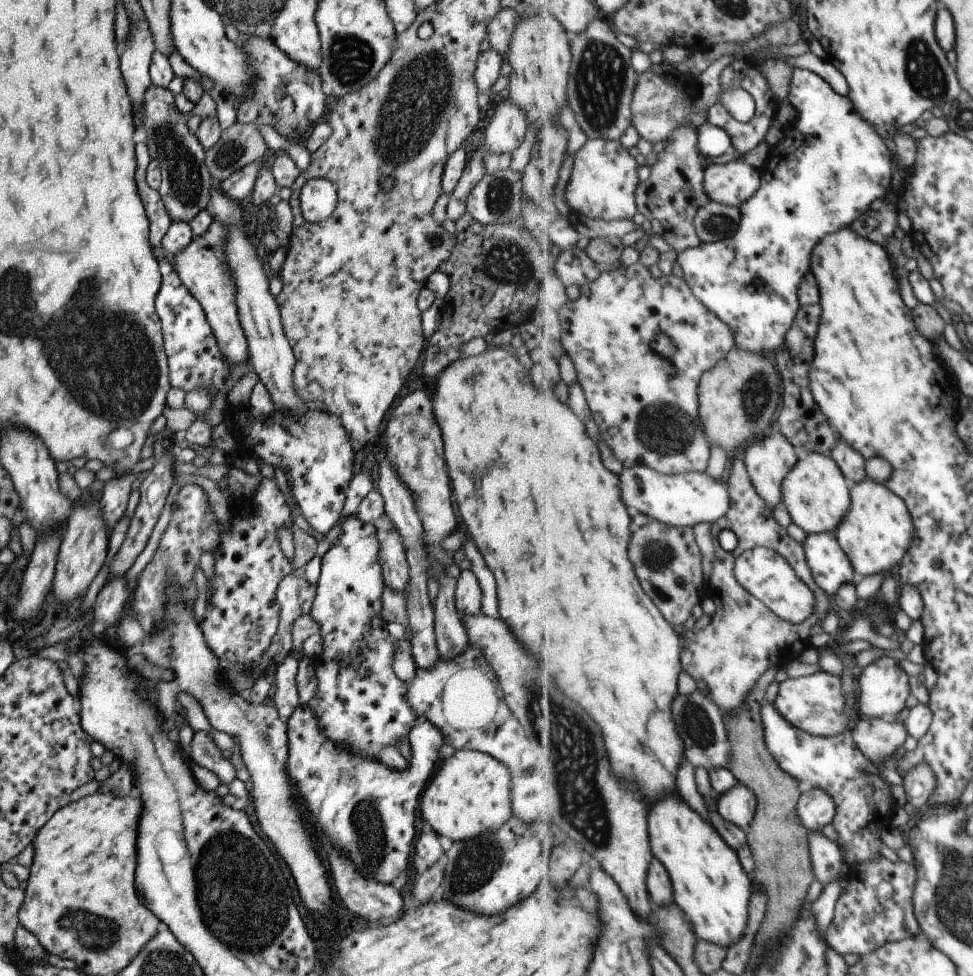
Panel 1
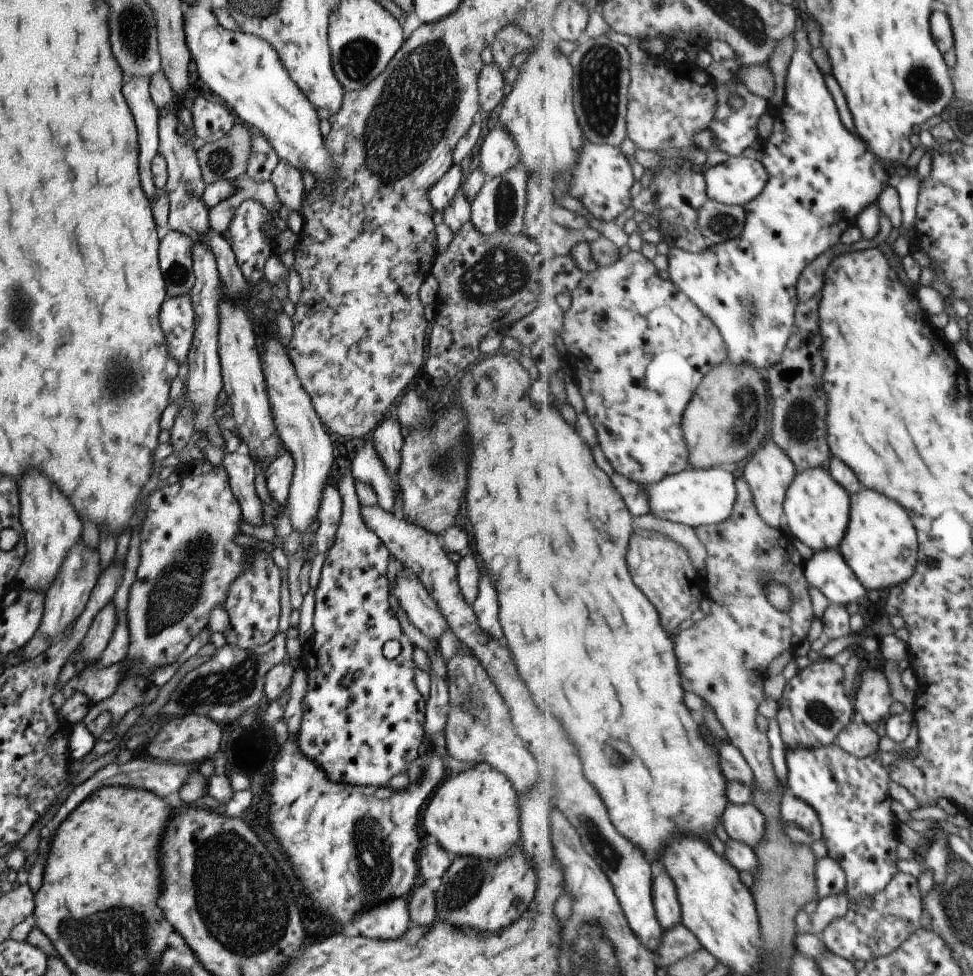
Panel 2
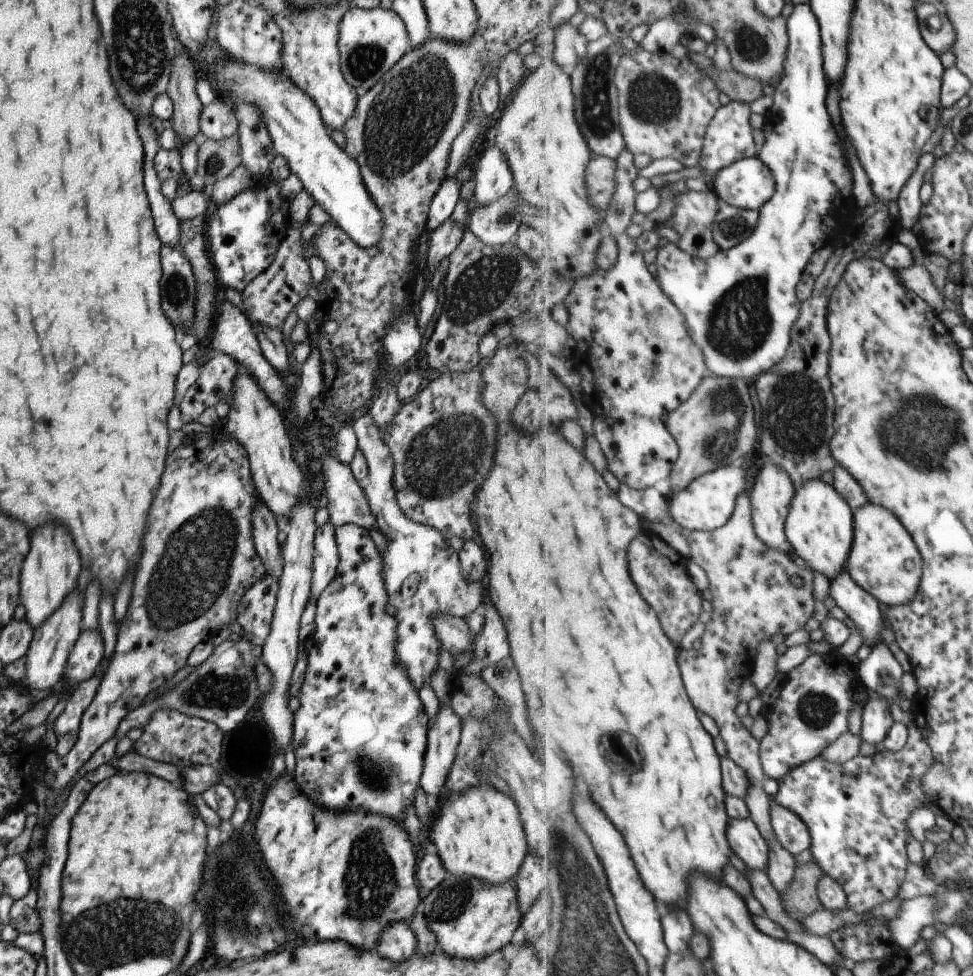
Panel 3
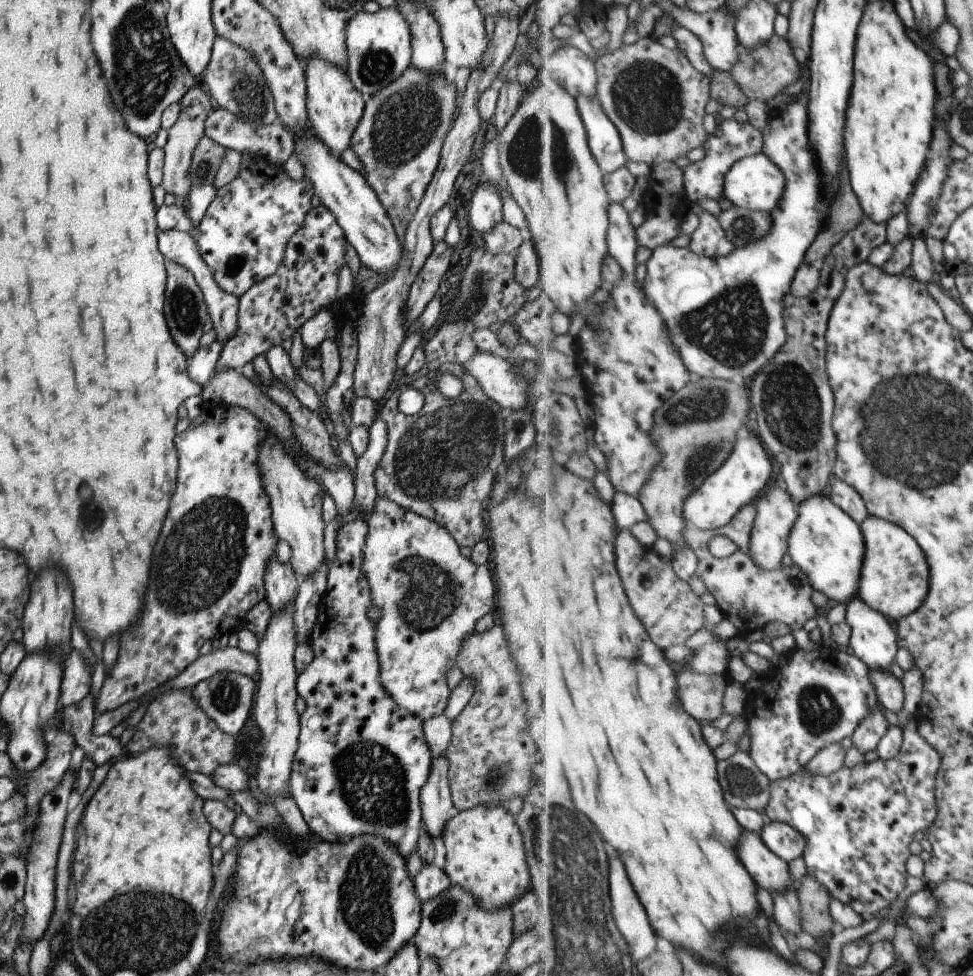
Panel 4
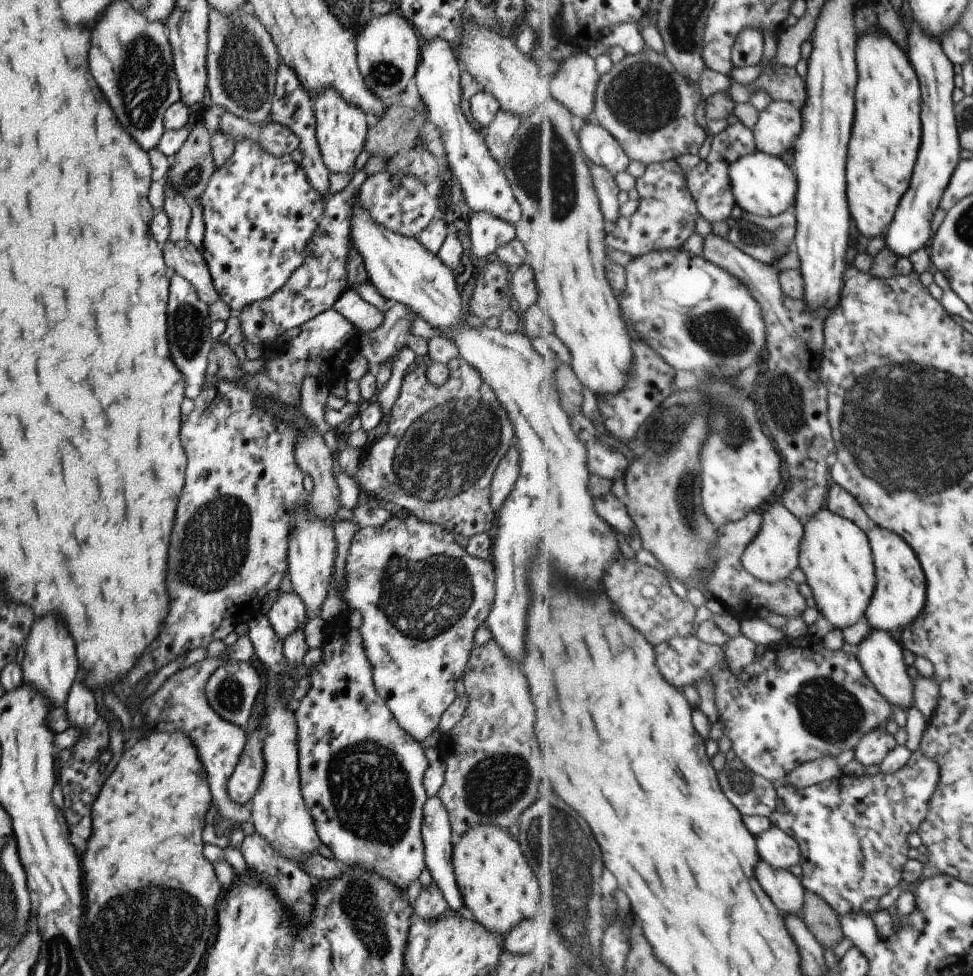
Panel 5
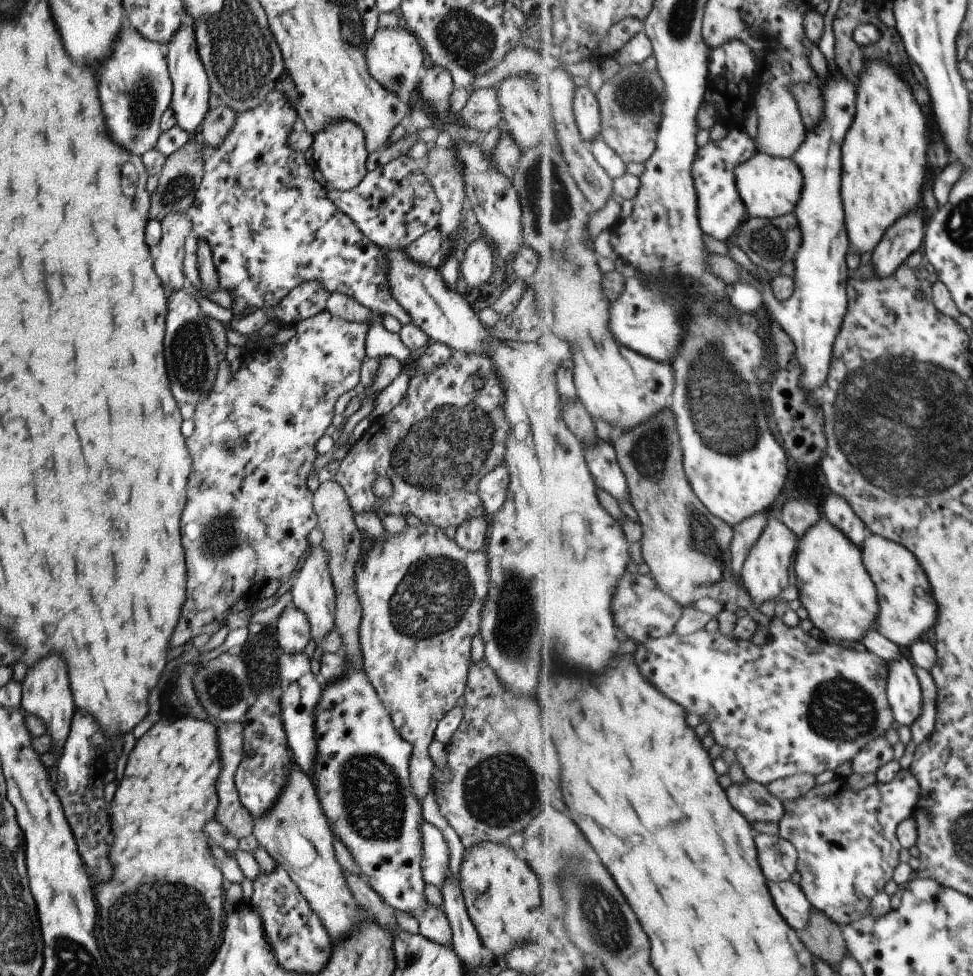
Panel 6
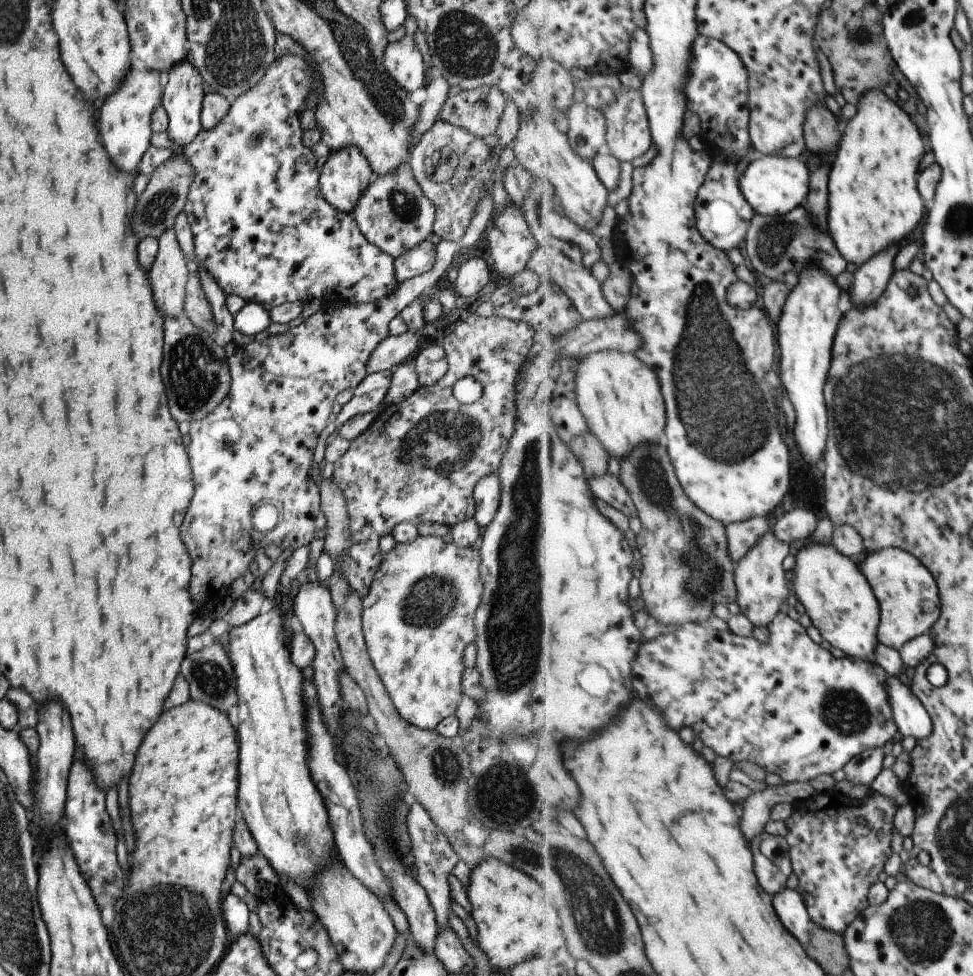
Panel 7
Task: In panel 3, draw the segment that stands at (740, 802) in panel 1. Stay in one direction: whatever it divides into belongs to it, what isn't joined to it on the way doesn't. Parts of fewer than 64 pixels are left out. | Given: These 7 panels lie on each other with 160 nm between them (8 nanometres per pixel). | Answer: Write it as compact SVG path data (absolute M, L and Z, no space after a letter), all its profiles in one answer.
M752 817L732 819L728 834L731 848L746 866L768 870L770 846Z

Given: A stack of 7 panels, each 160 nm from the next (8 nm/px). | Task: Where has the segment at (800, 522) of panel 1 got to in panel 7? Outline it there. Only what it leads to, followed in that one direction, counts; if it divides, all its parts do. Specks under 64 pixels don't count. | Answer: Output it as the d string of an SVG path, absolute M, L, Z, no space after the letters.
M809 543L799 548L795 555L795 567L791 576L794 582L794 592L804 605L805 612L833 647L841 649L849 657L873 660L877 645L880 643L878 630L881 622L881 605L873 590L872 584L865 576L861 565L853 556L845 555L831 543Z

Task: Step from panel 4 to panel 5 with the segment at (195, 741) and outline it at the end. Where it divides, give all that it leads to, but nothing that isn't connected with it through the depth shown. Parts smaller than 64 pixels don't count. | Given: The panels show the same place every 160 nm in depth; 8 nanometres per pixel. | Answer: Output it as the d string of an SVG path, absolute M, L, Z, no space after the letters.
M248 635L239 637L234 644L226 646L225 653L221 657L217 659L204 657L201 661L193 662L188 668L175 671L152 695L141 701L135 708L140 711L142 717L138 738L146 737L153 732L169 733L175 731L186 735L195 748L198 761L205 773L212 798L211 803L216 806L218 815L229 818L236 826L240 826L243 821L250 821L249 807L238 805L228 797L226 782L247 742L245 730L223 720L208 705L205 683L209 675L225 660L234 659L247 663L253 653Z

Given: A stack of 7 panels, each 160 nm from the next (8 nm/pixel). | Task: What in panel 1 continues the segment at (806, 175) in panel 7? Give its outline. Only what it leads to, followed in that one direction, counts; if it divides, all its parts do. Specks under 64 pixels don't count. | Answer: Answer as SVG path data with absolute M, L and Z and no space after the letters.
M743 160L707 163L705 169L706 193L711 200L722 205L740 207L760 189L763 182L761 170Z

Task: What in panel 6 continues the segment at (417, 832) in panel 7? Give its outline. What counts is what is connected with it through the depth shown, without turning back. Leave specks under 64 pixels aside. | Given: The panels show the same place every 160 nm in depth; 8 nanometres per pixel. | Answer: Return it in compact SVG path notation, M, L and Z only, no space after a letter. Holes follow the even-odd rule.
M421 523L413 527L406 526L397 534L391 534L384 530L383 536L379 540L373 539L372 537L368 538L370 550L364 556L362 562L357 562L353 577L355 594L361 607L360 621L358 624L358 645L362 658L362 669L372 684L381 704L384 705L385 710L389 713L389 718L397 734L400 734L400 737L412 746L412 754L408 762L408 779L410 780L412 791L416 799L421 802L430 786L430 779L432 778L432 771L434 770L433 763L427 752L427 747L434 739L436 724L440 721L440 718L445 716L448 710L451 710L457 704L457 698L462 696L465 690L466 674L471 663L471 639L478 634L480 612L488 589L486 554L483 549L479 549L478 551L466 551L453 539L449 539L440 528ZM422 818L420 824L422 859L420 862L422 879L425 884L440 888L448 868L448 848L443 835L432 824Z

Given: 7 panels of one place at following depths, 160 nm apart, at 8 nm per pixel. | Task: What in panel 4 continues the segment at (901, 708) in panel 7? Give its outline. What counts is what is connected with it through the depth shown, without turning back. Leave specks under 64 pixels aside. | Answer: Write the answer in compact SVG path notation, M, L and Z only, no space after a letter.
M860 596L846 604L846 621L853 634L850 646L871 669L891 668L897 656L898 634L885 615Z

